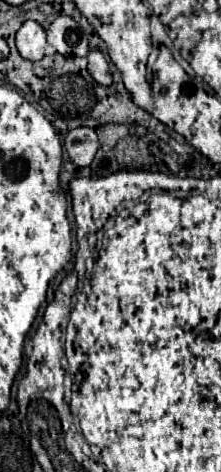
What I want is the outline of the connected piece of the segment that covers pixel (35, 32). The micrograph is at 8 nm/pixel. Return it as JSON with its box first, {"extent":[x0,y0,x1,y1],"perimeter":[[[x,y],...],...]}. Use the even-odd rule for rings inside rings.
{"extent":[17,21,45,61],"perimeter":[[[25,21],[17,31],[17,49],[21,57],[29,61],[39,61],[45,57],[45,29],[35,21]]]}

